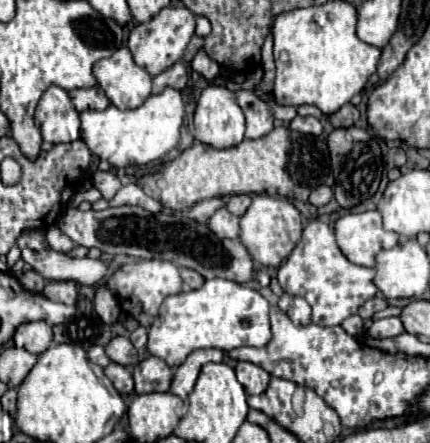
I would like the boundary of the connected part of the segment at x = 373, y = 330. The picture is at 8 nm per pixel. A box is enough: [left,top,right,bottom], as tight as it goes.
[368,318,404,338]

